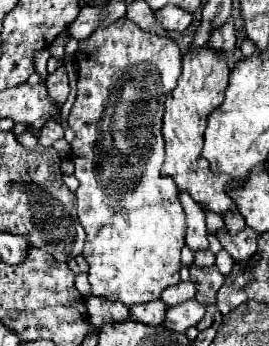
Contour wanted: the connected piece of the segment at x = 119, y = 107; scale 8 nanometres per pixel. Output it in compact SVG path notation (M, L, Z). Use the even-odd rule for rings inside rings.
M127 17L111 25L99 25L87 39L79 41L75 53L77 97L69 113L69 127L75 131L71 159L79 179L77 215L87 233L83 257L89 263L89 285L97 297L121 301L127 307L159 299L161 291L179 283L181 247L185 245L185 213L177 199L173 179L161 175L165 157L161 119L165 95L177 85L181 73L181 49L169 35L147 33Z

